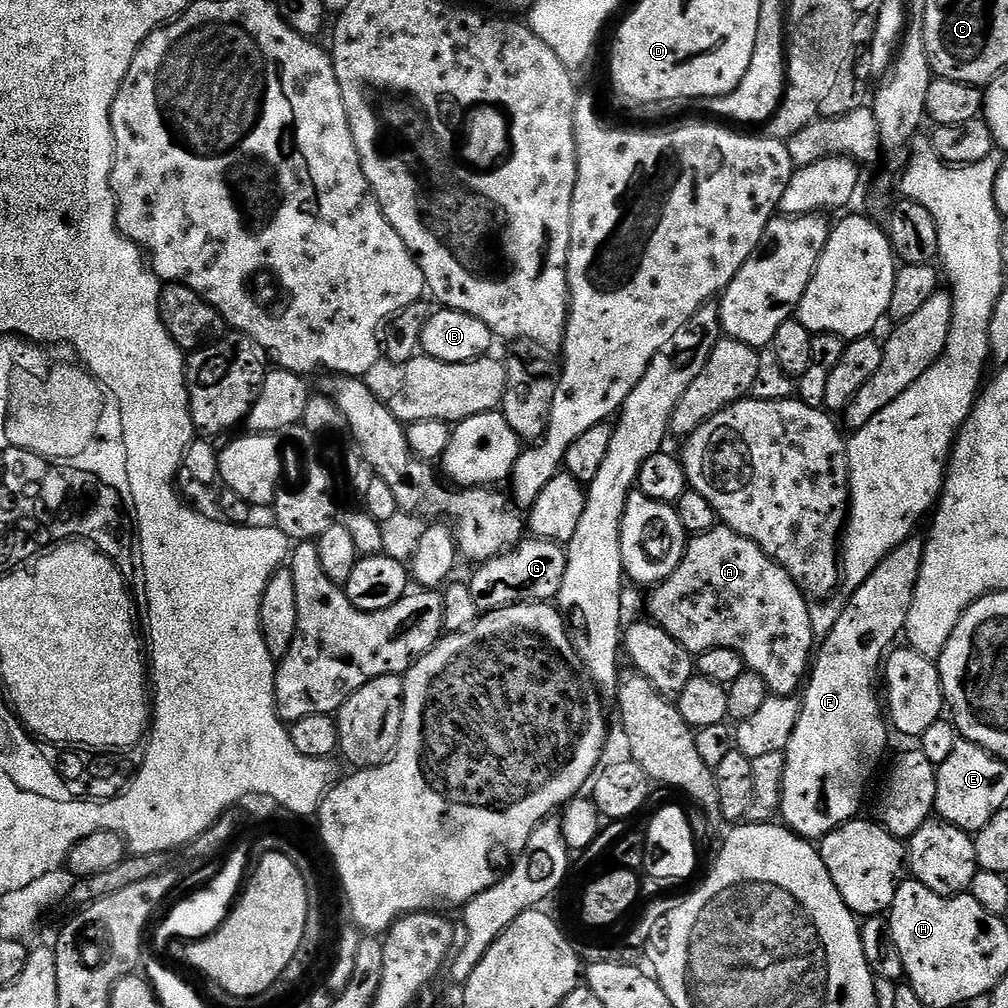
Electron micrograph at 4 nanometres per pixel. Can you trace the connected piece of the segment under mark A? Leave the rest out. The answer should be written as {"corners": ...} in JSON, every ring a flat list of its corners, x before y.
{"corners":[[723,526,711,528,709,532,703,532,700,536,692,536,687,541,682,562,678,562,678,570,674,570,674,574,670,574,670,578,655,585,649,592,652,593,648,596,649,613,647,612,647,615,652,623,662,626,662,630,666,630,666,634,670,634,670,638,674,638,674,642,681,644,687,652,699,654,715,648,729,648,744,659,744,667,747,671,760,673,761,678,768,683,769,693,777,696,795,697,801,691,810,672,810,661,814,656,814,637,810,626,810,600,796,585,794,578,790,578,790,574,786,574,786,570,782,570,782,566,778,566,778,562,769,558,758,545,750,542,750,538,742,538,742,534]]}

